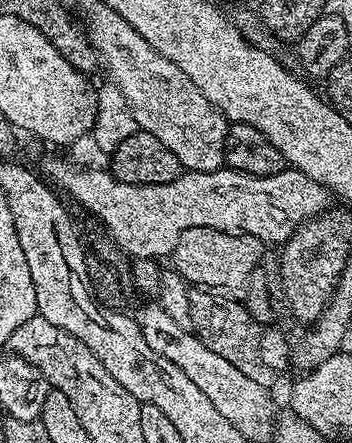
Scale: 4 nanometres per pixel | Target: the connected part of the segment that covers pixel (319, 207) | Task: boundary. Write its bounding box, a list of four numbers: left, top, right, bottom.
[44,161,331,259]

